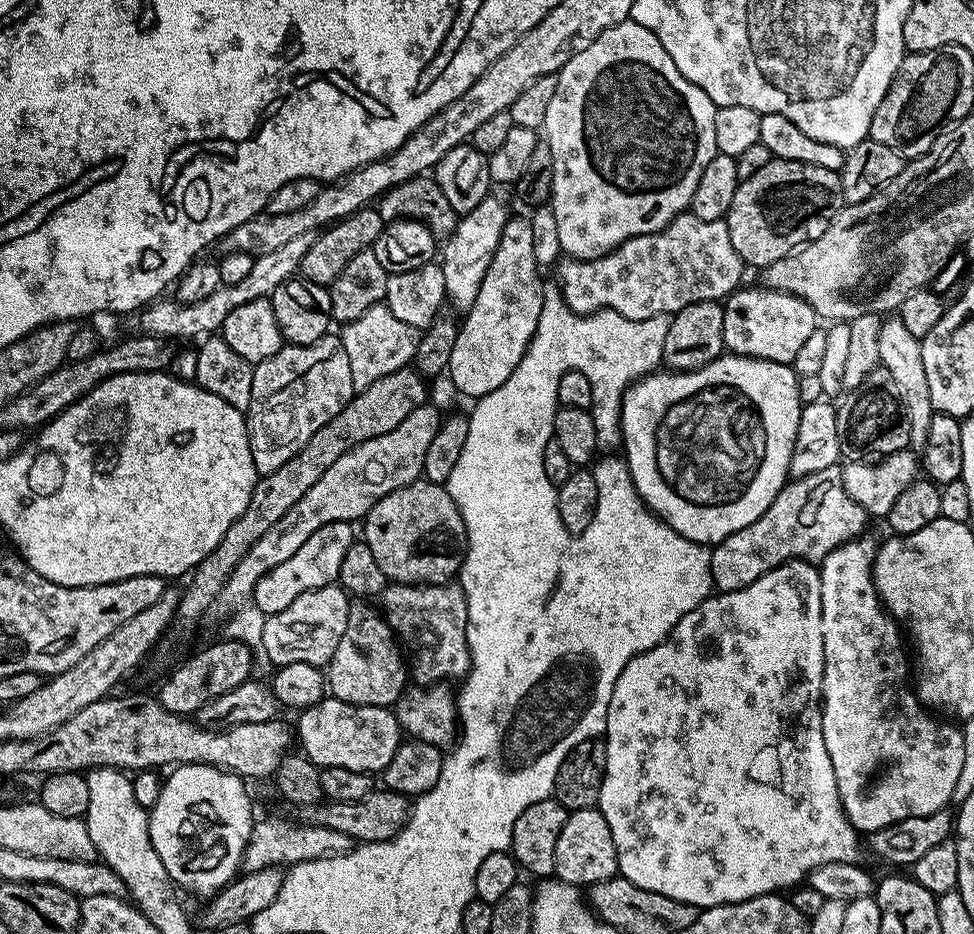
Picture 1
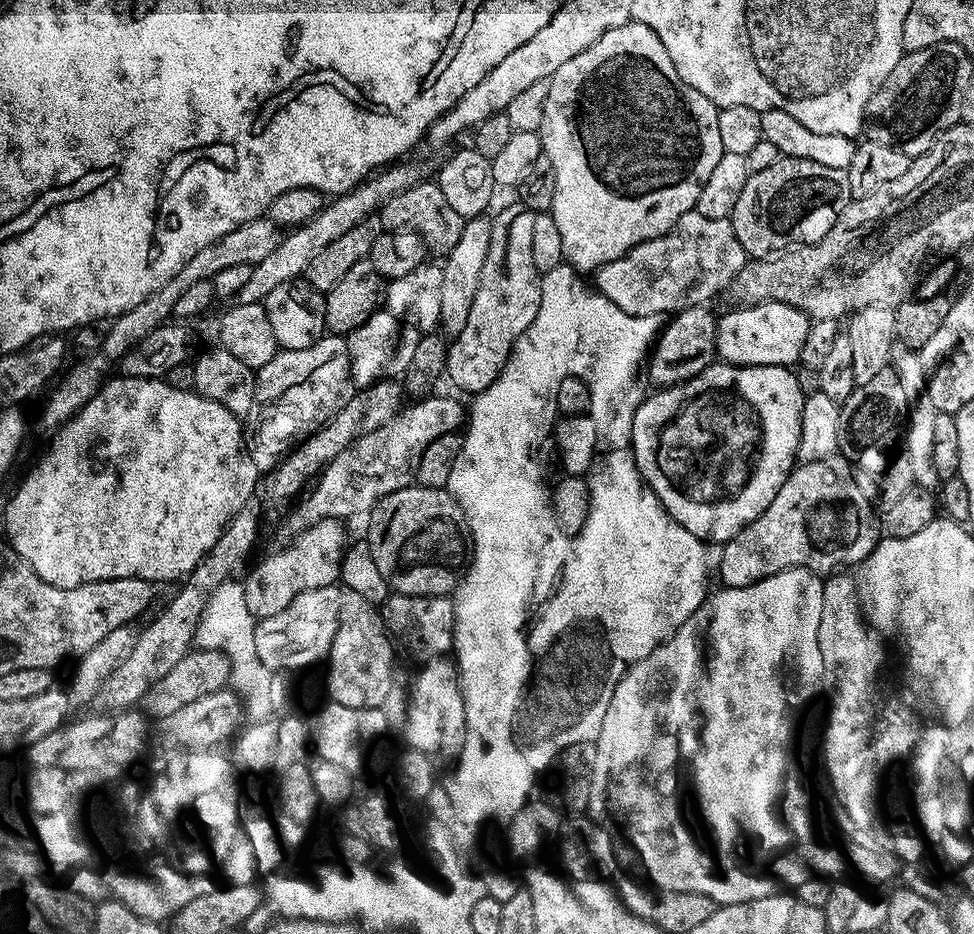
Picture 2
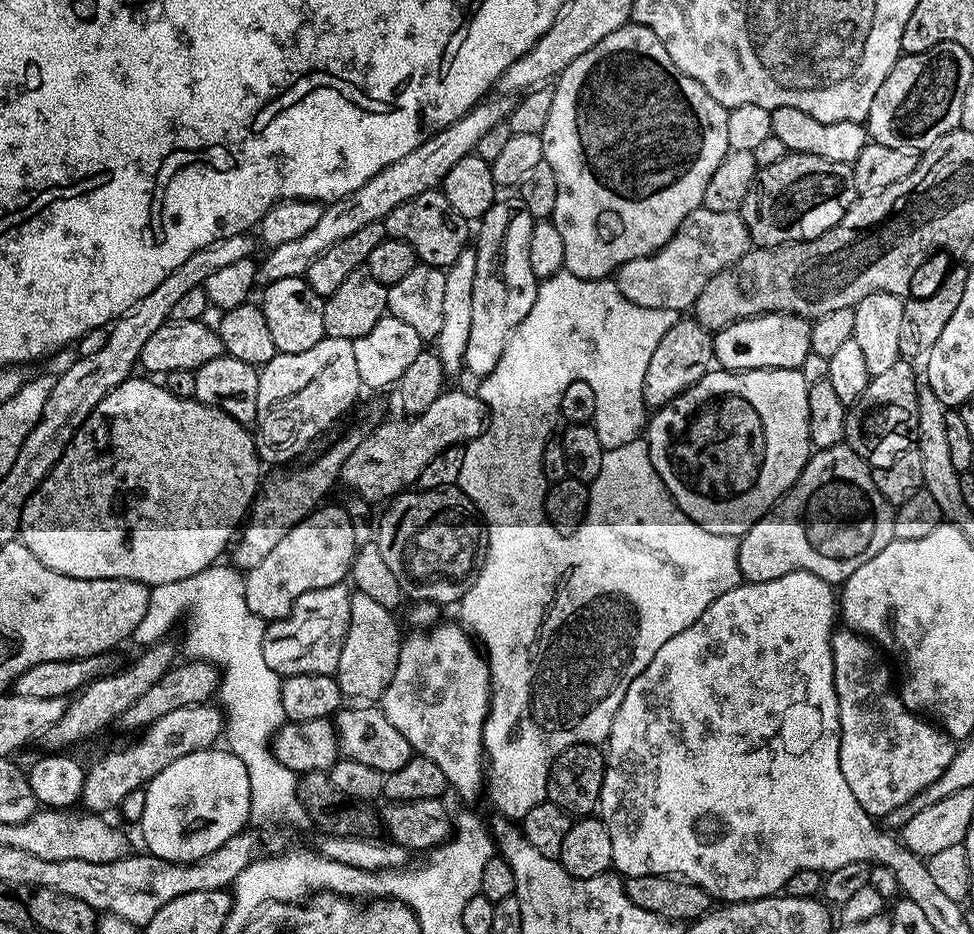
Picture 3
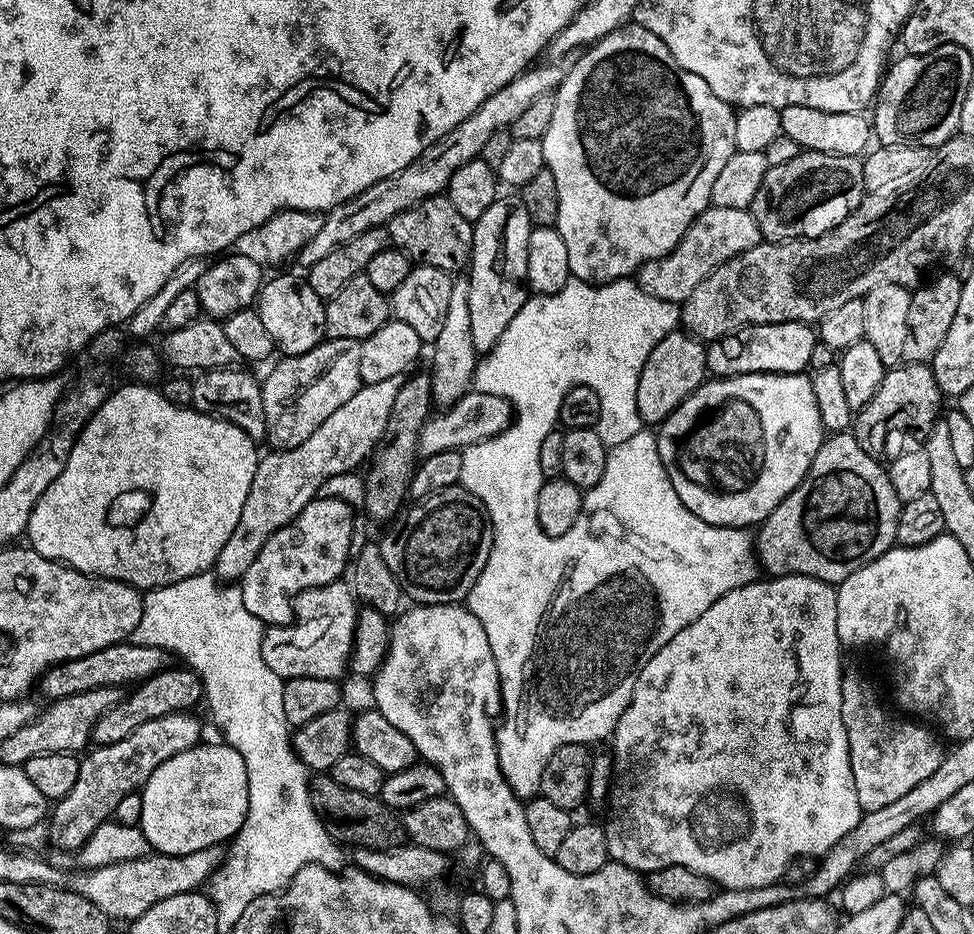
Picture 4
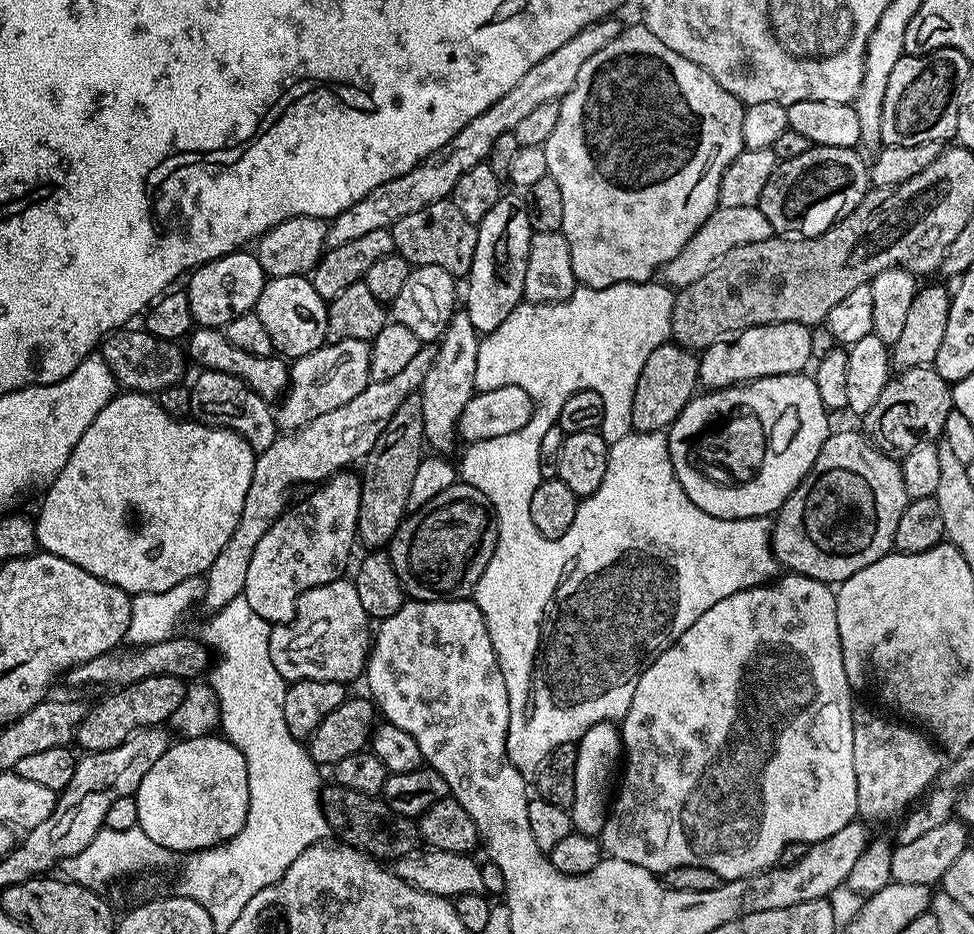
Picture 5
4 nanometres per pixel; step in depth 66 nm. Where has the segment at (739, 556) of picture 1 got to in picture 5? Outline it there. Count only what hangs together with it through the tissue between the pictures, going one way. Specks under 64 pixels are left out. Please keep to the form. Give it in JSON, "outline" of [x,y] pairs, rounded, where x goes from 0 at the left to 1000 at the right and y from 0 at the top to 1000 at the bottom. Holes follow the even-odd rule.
{"outline":[[[879,463],[851,466],[836,499],[796,549],[793,561],[798,605],[851,627],[866,625],[917,590],[918,567],[933,537],[923,496]]]}

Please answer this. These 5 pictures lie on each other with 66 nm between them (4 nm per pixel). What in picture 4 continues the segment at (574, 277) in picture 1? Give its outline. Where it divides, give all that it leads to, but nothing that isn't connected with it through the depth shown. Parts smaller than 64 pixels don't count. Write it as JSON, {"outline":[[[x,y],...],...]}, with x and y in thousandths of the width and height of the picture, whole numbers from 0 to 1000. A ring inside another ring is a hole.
{"outline":[[[729,221],[724,227],[717,229],[717,233],[713,233],[704,251],[700,251],[696,263],[692,263],[688,272],[663,281],[657,286],[655,303],[671,319],[699,327],[704,319],[708,319],[708,315],[713,315],[713,306],[717,306],[717,302],[724,300],[737,285],[780,260],[782,254],[778,238],[774,238],[769,224]]]}

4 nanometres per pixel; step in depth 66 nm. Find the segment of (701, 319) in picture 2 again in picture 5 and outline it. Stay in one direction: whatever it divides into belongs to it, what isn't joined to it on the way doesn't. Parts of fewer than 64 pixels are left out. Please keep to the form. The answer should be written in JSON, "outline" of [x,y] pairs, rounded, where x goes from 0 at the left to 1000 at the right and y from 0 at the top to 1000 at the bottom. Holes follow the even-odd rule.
{"outline":[[[687,366],[676,370],[655,404],[654,420],[650,428],[650,459],[657,465],[682,463],[700,443],[700,439],[716,423],[719,411],[719,382],[714,376],[696,367]]]}

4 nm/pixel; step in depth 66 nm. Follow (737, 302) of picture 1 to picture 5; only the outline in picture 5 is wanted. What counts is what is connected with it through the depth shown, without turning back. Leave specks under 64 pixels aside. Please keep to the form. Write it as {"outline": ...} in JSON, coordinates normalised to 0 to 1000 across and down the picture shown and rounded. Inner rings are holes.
{"outline":[[[819,345],[783,347],[763,351],[751,362],[734,364],[728,373],[718,378],[719,411],[727,418],[752,415],[770,407],[781,407],[787,403],[811,403],[821,400],[834,385],[832,362],[834,351]]]}

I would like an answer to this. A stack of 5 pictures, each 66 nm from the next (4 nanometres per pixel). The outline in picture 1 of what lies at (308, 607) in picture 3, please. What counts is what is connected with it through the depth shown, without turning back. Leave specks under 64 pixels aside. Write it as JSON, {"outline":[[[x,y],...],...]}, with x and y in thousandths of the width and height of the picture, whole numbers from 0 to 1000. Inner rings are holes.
{"outline":[[[348,624],[336,625],[310,636],[310,640],[302,640],[294,653],[272,663],[269,675],[270,701],[275,701],[283,713],[298,709],[336,712],[354,678],[358,646],[358,635]]]}

